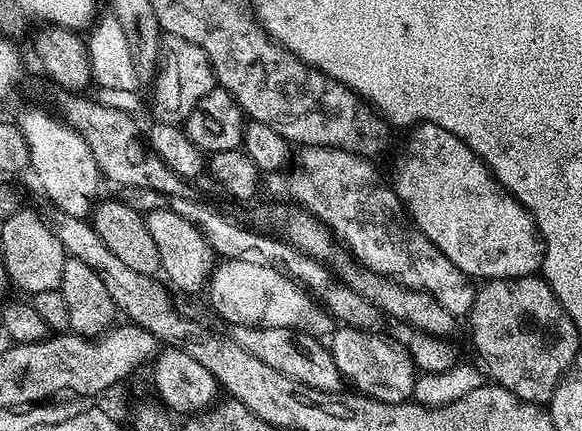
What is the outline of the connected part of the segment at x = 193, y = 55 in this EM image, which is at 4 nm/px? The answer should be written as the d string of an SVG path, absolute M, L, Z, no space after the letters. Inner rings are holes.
M164 37L161 43L161 57L153 79L151 90L151 114L155 122L182 124L197 108L201 96L216 89L215 69L209 56L195 42L184 38Z

